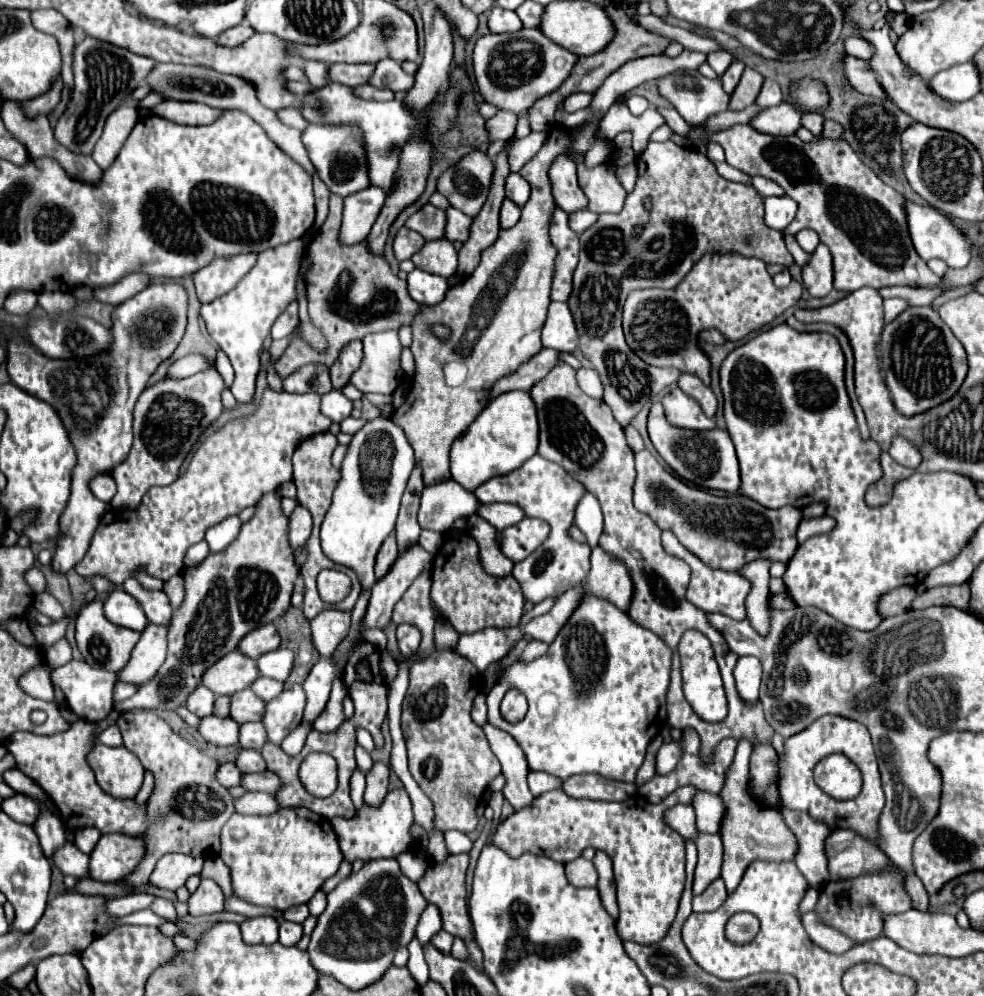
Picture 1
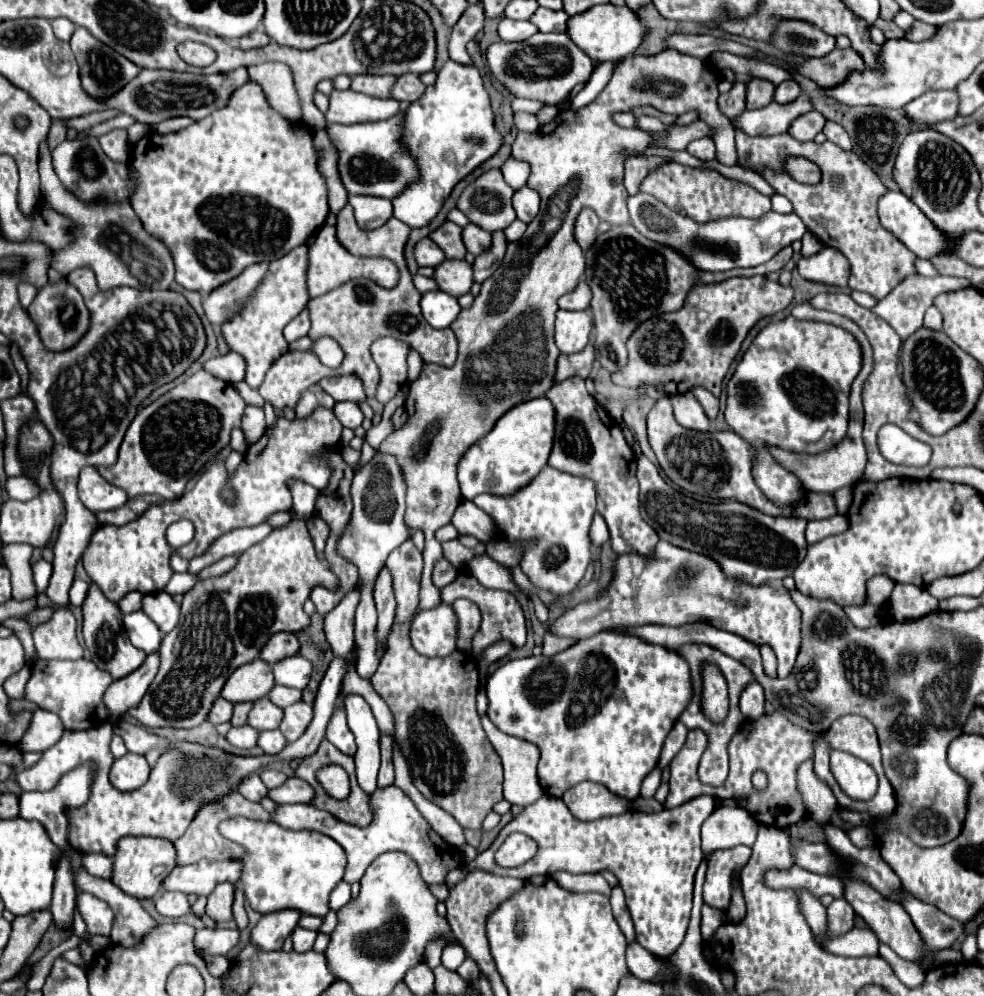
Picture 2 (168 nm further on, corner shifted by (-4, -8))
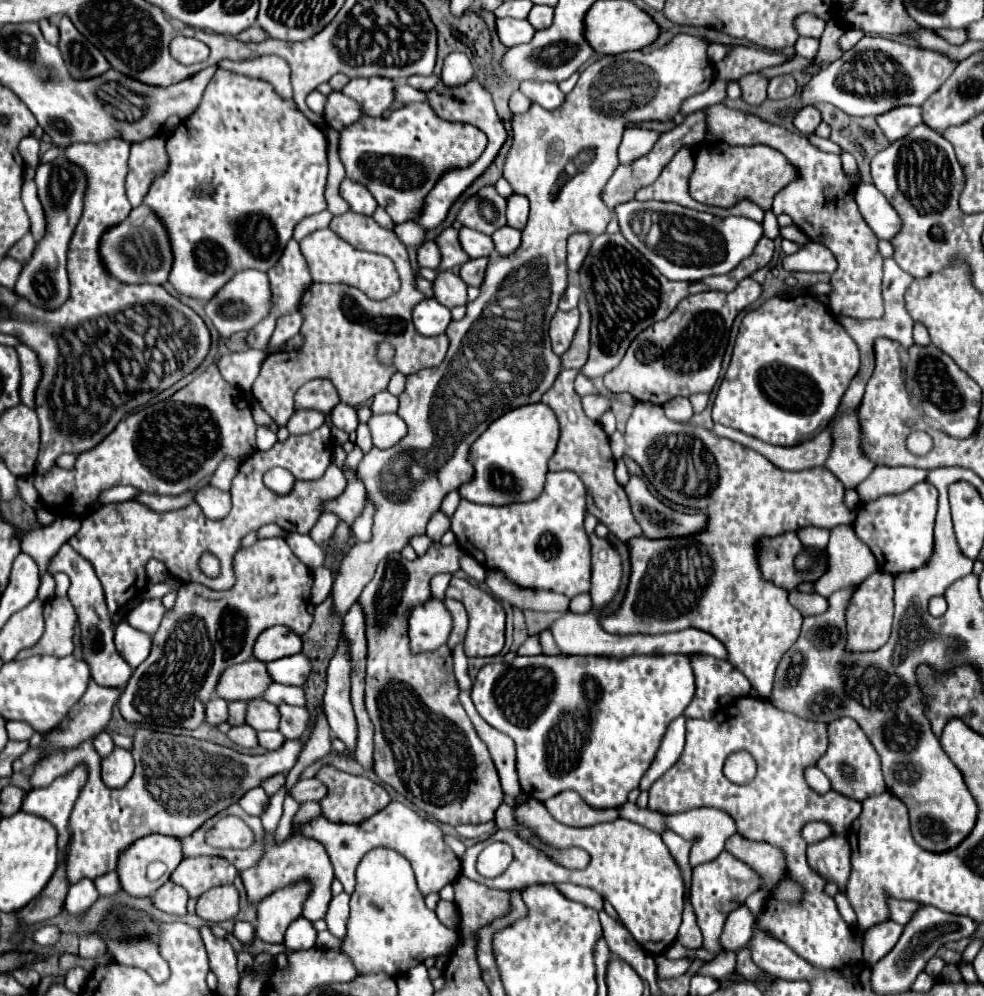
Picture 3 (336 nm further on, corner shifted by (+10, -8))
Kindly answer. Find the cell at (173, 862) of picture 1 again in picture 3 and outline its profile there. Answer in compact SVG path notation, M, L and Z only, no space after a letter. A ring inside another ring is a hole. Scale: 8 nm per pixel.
M196 856L186 858L172 872L172 882L184 886L190 898L200 898L208 888L232 884L238 870L218 856Z

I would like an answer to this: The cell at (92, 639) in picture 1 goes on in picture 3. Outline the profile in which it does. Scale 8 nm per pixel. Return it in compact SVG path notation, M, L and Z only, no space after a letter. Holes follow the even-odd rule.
M64 544L60 548L60 552L54 556L52 564L50 564L50 572L66 572L70 578L70 588L68 588L68 598L72 600L76 612L78 612L78 620L80 620L80 630L82 630L82 646L84 646L84 660L90 666L92 678L106 688L124 688L126 682L132 676L132 668L128 666L128 662L116 652L114 646L114 626L110 622L110 612L106 608L104 602L104 592L102 592L102 584L92 568L92 564L88 560L84 560L82 556L78 556L78 552L74 552L74 548L70 548L70 544Z

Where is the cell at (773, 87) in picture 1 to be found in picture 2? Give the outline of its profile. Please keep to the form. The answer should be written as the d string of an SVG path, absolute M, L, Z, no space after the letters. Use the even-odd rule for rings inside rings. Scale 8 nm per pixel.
M784 80L782 84L776 86L774 92L774 102L778 104L788 104L800 96L800 86L794 80Z

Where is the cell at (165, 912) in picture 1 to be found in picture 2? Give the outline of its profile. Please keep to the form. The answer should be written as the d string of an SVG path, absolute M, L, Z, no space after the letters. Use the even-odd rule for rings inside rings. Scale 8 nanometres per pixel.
M162 892L156 898L156 910L166 918L180 918L190 912L190 904L182 892Z

